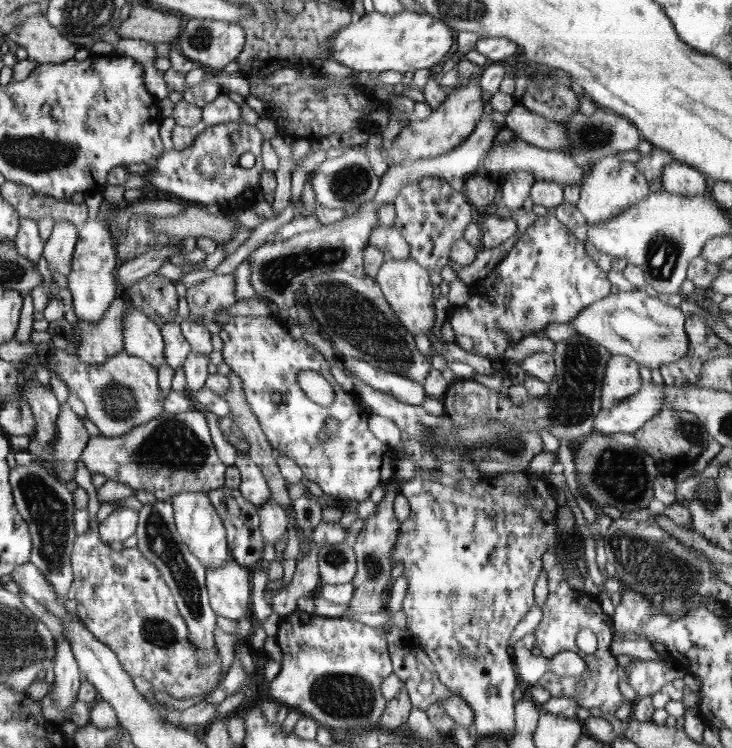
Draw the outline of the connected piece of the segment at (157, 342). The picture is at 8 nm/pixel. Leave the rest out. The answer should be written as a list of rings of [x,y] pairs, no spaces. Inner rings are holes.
[[[134,305],[127,308],[127,316],[123,320],[123,336],[127,353],[143,358],[155,367],[165,364],[161,327]]]

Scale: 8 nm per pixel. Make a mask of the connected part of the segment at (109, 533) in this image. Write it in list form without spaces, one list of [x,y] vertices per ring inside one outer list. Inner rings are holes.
[[[126,506],[117,508],[99,525],[101,538],[108,544],[123,542],[135,534],[139,520],[139,512]]]

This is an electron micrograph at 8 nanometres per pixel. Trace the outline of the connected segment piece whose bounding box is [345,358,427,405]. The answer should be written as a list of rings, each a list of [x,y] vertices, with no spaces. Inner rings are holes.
[[[348,358],[345,368],[348,368],[346,372],[356,375],[373,389],[390,393],[403,403],[421,405],[427,398],[424,383],[416,382],[407,376],[386,372],[375,365],[354,358]]]

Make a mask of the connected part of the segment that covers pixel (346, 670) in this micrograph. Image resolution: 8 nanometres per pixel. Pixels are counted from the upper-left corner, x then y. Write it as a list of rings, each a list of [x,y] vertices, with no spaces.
[[[294,609],[283,616],[275,636],[283,653],[283,661],[278,675],[270,683],[269,699],[290,709],[297,709],[322,726],[346,732],[376,728],[387,706],[382,693],[383,680],[394,671],[394,662],[387,647],[390,635],[380,627],[375,628],[352,619],[321,617]]]

